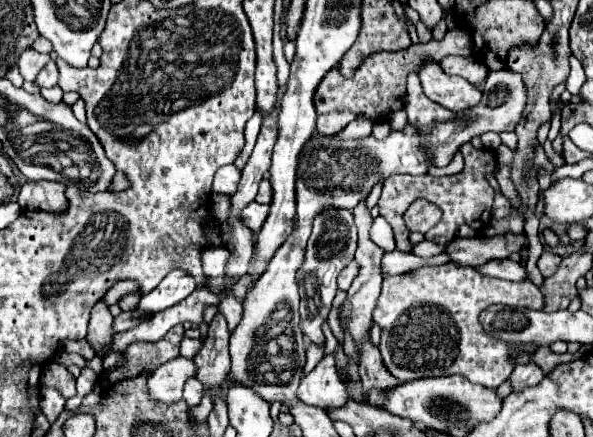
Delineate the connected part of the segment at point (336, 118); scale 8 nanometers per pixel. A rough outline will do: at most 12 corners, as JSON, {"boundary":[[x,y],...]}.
{"boundary":[[329,112],[317,118],[317,132],[331,136],[353,120],[353,112]]}

